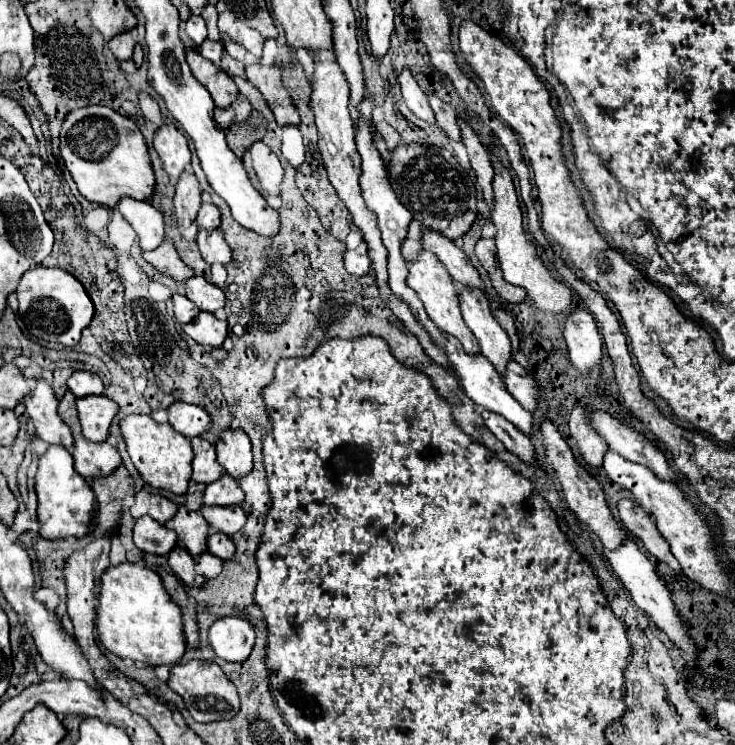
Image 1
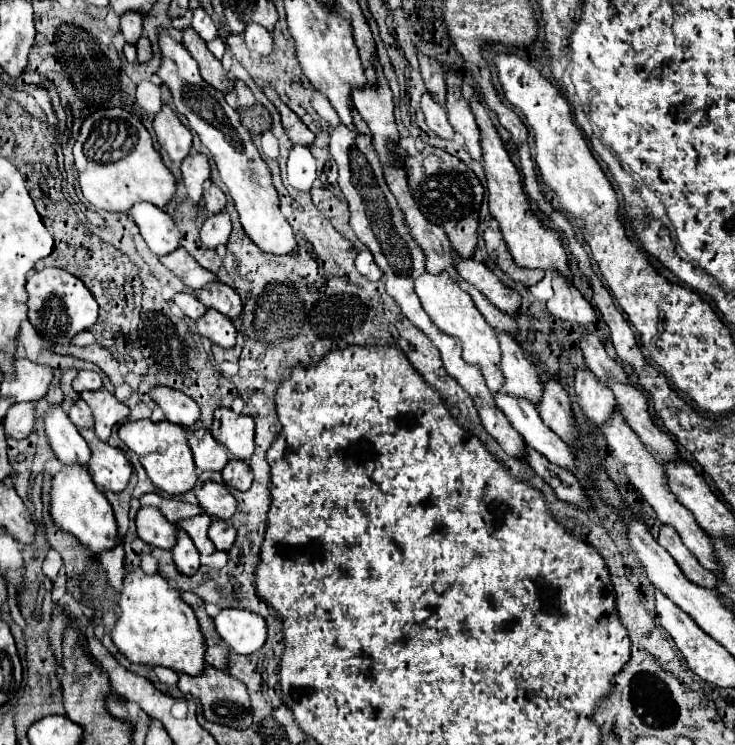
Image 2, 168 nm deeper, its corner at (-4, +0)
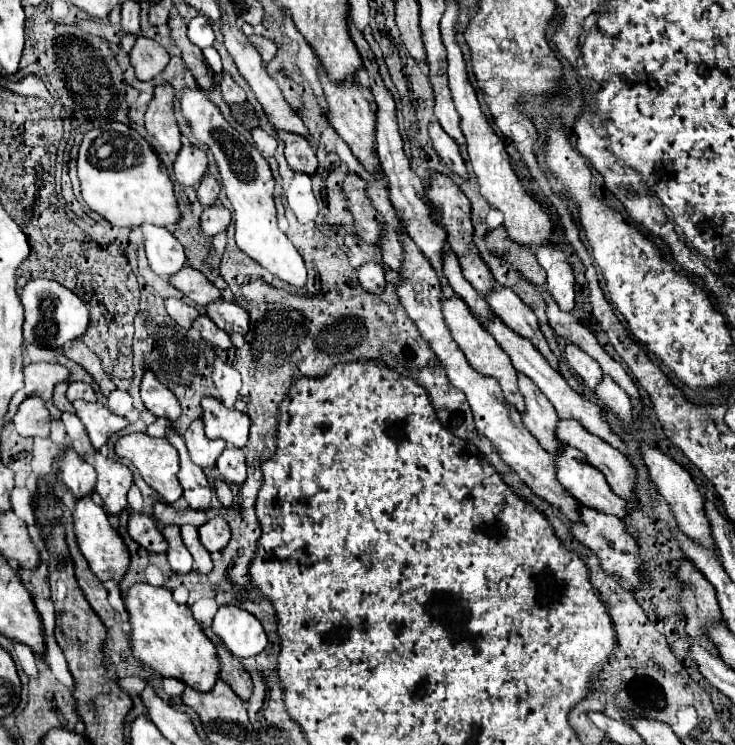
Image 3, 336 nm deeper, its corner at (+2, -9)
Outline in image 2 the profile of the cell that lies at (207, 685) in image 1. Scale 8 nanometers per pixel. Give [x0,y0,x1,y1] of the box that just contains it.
[179,667,253,729]

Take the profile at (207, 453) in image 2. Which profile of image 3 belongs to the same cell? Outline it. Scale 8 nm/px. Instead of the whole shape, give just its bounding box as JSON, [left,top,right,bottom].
[183,418,225,468]

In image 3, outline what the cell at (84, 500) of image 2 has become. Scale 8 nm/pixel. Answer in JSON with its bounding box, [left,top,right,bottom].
[73,496,129,582]

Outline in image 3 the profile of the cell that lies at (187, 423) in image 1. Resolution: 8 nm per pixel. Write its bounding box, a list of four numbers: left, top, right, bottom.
[141,372,181,422]

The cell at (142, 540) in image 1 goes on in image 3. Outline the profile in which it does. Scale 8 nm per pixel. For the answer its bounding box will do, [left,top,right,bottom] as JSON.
[127,512,169,552]

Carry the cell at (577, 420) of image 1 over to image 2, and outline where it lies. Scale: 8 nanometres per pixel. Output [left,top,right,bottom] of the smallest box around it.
[575,367,615,427]

